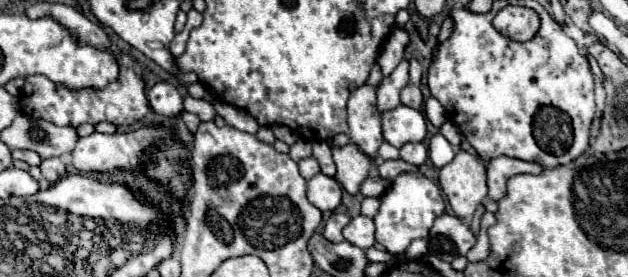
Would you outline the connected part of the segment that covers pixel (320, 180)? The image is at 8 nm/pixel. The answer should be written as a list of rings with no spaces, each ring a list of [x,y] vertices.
[[[320,173],[308,181],[308,201],[320,207],[324,213],[336,209],[340,205],[340,199],[342,199],[342,187],[334,177]]]

